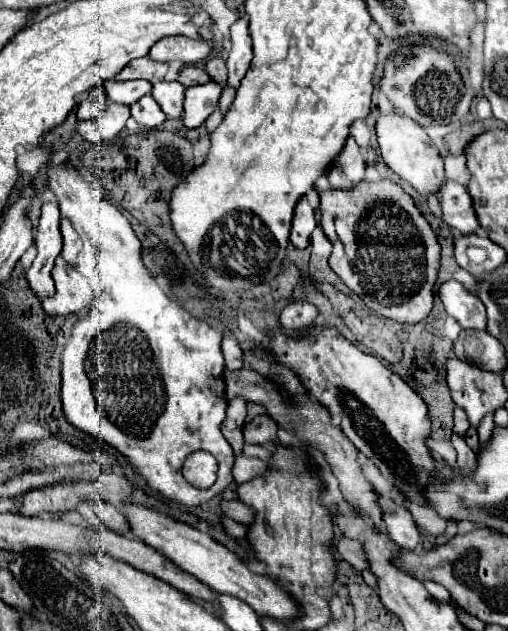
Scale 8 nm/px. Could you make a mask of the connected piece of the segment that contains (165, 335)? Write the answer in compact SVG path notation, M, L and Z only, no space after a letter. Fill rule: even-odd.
M52 163L48 177L50 189L58 197L60 213L72 221L78 235L90 239L98 251L98 261L106 263L104 293L98 297L88 317L74 325L72 337L62 355L62 411L70 425L96 435L124 455L132 469L146 479L152 491L188 509L198 507L202 501L220 495L232 483L230 471L234 465L234 453L220 433L226 415L224 359L220 351L222 335L210 323L196 319L164 293L140 259L142 245L134 229L122 215L120 207L106 199L100 183L86 183L74 167ZM195 451L208 451L218 461L218 479L210 489L196 489L182 477L185 458Z

